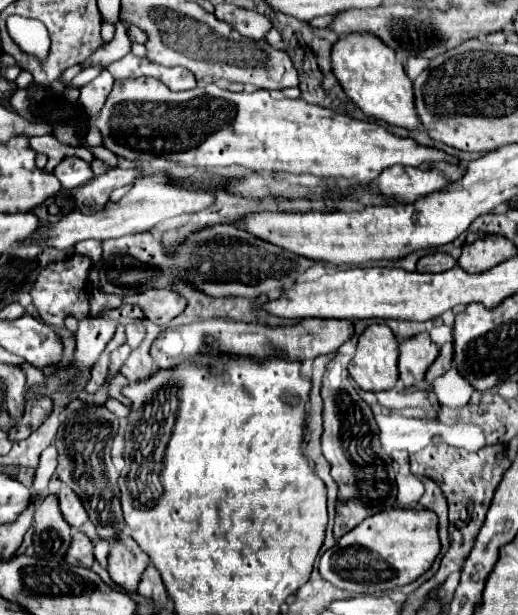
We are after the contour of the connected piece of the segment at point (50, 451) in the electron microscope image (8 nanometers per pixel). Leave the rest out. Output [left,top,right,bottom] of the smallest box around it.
[30,438,58,498]

